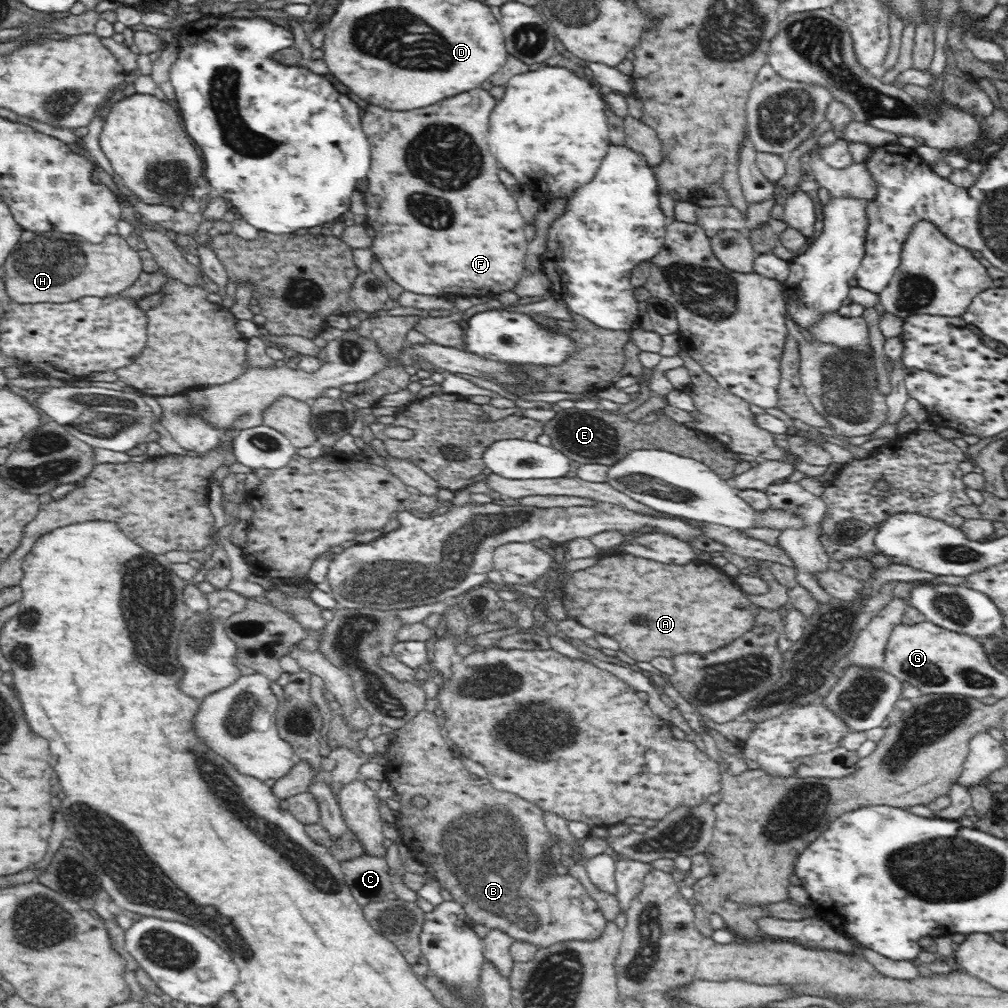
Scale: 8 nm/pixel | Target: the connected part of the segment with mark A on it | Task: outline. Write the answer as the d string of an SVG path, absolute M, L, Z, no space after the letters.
M614 554L611 556L599 556L596 564L570 574L570 578L563 584L562 600L567 611L568 618L578 621L582 626L587 626L595 631L595 633L602 633L608 635L610 638L616 640L619 648L626 652L630 658L640 662L650 662L656 656L666 656L673 658L676 655L684 653L708 653L716 649L722 648L736 640L742 634L748 632L756 623L757 615L760 608L750 602L747 593L736 584L735 580L730 579L720 567L706 562L690 561L685 565L664 564L663 562L656 562L648 560L646 557L634 556L630 554Z

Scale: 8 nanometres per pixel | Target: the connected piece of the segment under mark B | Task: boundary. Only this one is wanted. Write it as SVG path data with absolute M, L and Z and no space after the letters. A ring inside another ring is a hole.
M430 707L418 712L398 729L397 736L391 741L388 759L385 780L400 794L396 825L405 849L426 865L441 888L450 891L453 900L462 905L472 922L506 931L513 941L531 941L539 948L550 948L552 944L569 940L592 940L604 932L607 920L576 878L568 873L556 873L542 879L542 858L546 856L552 835L544 823L542 809L515 795L510 795L512 800L504 806L498 804L494 808L486 806L482 800L466 802L466 767L460 758L452 756L441 718ZM414 796L427 798L428 805L424 808L412 805L410 800Z

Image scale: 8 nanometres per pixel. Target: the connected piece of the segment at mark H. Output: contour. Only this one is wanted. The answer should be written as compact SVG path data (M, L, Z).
M23 230L21 236L14 256L4 264L3 277L8 299L18 304L69 303L85 296L118 295L143 273L137 251L118 233L105 236L100 244L84 242L78 235L66 236L58 231L36 234Z

